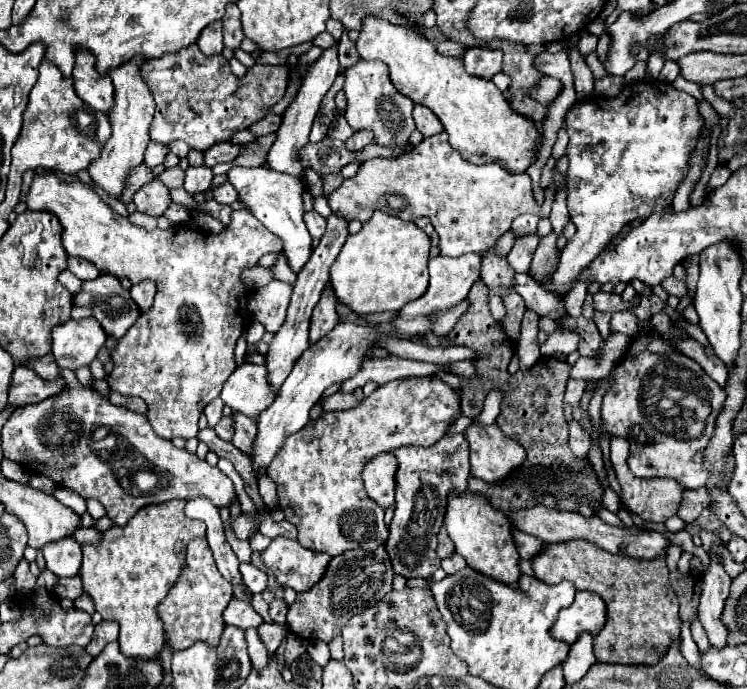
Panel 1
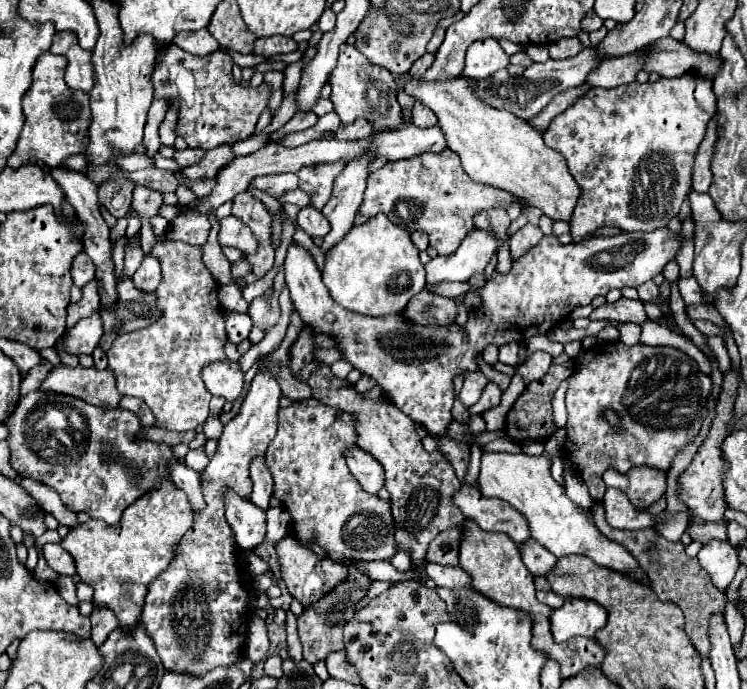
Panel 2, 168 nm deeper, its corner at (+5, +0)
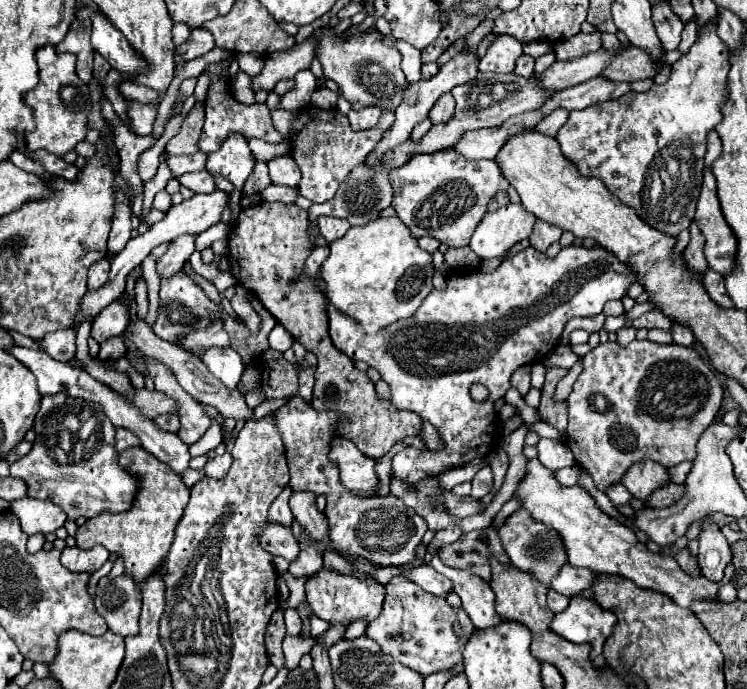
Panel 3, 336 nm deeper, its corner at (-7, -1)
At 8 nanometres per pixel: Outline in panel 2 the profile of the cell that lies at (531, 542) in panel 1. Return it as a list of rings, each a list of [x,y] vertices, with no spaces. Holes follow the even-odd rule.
[[[526,540],[524,546],[520,548],[522,552],[522,562],[526,564],[526,568],[534,574],[534,576],[542,576],[546,578],[554,566],[556,566],[556,556],[552,552],[548,552],[546,548],[542,548],[536,540]]]

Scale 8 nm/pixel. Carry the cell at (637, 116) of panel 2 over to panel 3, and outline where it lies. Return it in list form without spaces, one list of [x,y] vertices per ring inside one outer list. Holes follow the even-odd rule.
[[[718,17],[700,29],[698,39],[690,51],[672,65],[668,83],[654,83],[644,93],[628,91],[618,99],[572,111],[556,135],[564,157],[570,159],[584,177],[598,177],[606,189],[614,193],[624,205],[632,207],[644,223],[670,237],[676,237],[682,229],[688,229],[690,221],[694,219],[702,183],[706,135],[720,123],[720,109],[728,101],[726,75],[730,69],[730,51],[728,45],[716,35],[716,27]]]

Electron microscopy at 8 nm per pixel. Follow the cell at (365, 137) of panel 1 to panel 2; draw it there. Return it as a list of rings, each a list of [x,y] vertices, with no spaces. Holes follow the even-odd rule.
[[[356,118],[356,122],[350,124],[340,124],[336,130],[336,138],[340,140],[360,140],[366,138],[368,134],[372,134],[374,128],[370,126],[370,122],[366,118]]]

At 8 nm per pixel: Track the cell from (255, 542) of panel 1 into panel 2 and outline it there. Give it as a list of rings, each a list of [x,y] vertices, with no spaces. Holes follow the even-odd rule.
[[[284,506],[280,508],[270,508],[266,512],[268,516],[268,542],[280,542],[284,536],[292,532],[292,518]]]

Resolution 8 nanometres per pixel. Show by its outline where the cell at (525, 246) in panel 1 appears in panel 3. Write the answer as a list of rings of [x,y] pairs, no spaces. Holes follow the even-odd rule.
[[[538,219],[536,225],[534,225],[532,235],[528,237],[528,241],[530,241],[530,245],[532,245],[534,249],[546,251],[554,241],[560,239],[560,235],[562,235],[562,231],[560,231],[558,227],[552,227],[550,223],[544,223],[544,221]]]

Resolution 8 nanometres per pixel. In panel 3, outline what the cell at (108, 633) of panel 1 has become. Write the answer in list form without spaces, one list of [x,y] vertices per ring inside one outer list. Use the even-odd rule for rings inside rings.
[[[120,575],[118,579],[100,579],[96,591],[96,611],[106,619],[108,629],[114,635],[136,635],[138,633],[138,617],[142,607],[140,589],[128,579],[128,575]]]

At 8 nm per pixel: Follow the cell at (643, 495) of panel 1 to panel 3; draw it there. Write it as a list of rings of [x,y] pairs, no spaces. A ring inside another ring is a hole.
[[[652,460],[634,463],[622,479],[622,485],[636,497],[636,499],[648,499],[658,487],[664,487],[664,483],[670,483],[668,469],[660,463]]]

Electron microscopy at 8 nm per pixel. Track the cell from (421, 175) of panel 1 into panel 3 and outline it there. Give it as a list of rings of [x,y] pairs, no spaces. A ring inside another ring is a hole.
[[[448,149],[414,155],[408,163],[390,171],[390,183],[394,189],[392,207],[412,229],[412,235],[428,235],[448,247],[466,247],[486,213],[488,201],[498,191],[508,191],[510,187],[494,161],[468,161]]]

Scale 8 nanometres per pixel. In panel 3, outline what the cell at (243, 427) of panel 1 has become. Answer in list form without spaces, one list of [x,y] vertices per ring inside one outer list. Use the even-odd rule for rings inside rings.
[[[286,485],[286,487],[280,491],[280,495],[272,501],[270,511],[268,511],[268,519],[270,519],[272,523],[290,525],[290,523],[294,521],[292,511],[290,511],[290,507],[288,507],[288,499],[290,499],[290,495],[292,495],[292,489]]]

